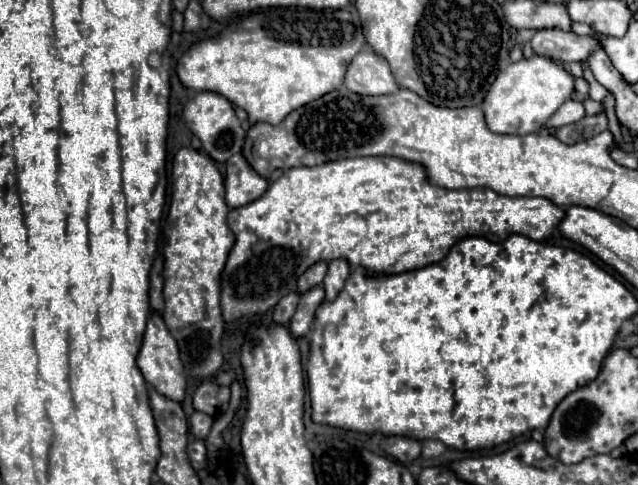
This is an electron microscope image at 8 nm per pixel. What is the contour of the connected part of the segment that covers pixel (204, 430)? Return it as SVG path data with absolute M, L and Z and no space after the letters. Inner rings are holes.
M195 411L191 415L191 433L197 437L197 439L205 439L211 431L211 425L213 425L213 417L211 415L205 415L201 411Z

